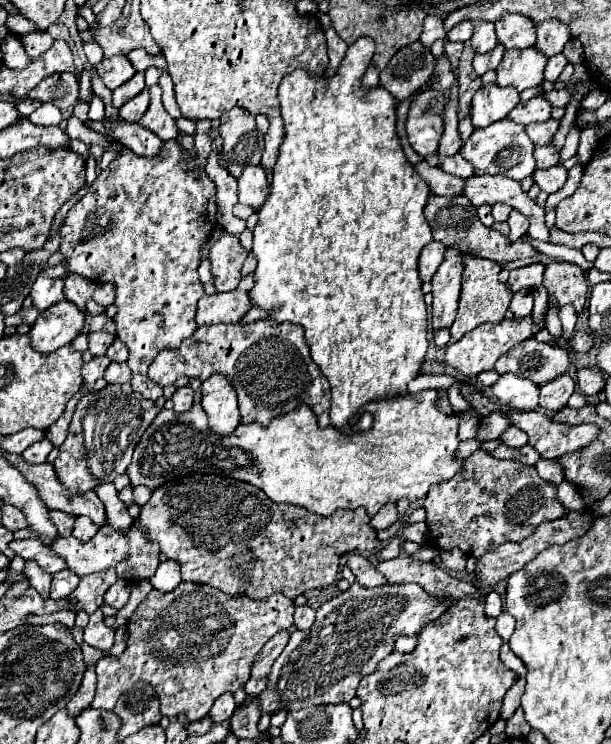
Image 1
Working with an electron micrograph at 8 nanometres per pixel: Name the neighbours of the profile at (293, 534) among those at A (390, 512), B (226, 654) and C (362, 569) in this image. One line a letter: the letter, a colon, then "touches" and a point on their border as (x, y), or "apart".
A: touches (371, 525)
B: touches (237, 595)
C: touches (358, 552)

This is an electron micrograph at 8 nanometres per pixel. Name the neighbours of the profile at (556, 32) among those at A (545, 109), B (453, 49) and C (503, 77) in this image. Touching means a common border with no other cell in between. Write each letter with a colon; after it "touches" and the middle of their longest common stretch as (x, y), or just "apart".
A: apart
B: apart
C: touches (540, 53)

